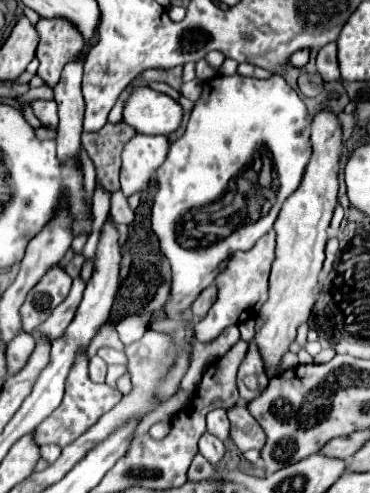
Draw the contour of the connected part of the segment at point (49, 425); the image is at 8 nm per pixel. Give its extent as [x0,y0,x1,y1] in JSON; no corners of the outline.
[34,349,122,447]

